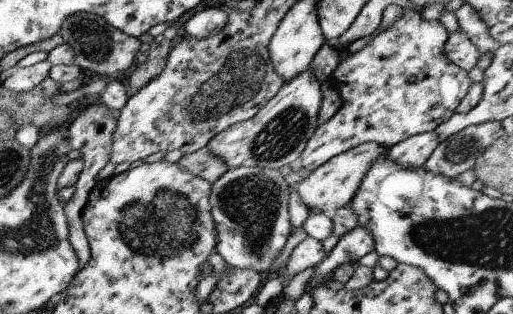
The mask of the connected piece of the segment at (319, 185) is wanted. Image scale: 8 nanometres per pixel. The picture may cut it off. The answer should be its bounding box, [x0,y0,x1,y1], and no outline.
[295,142,390,219]

